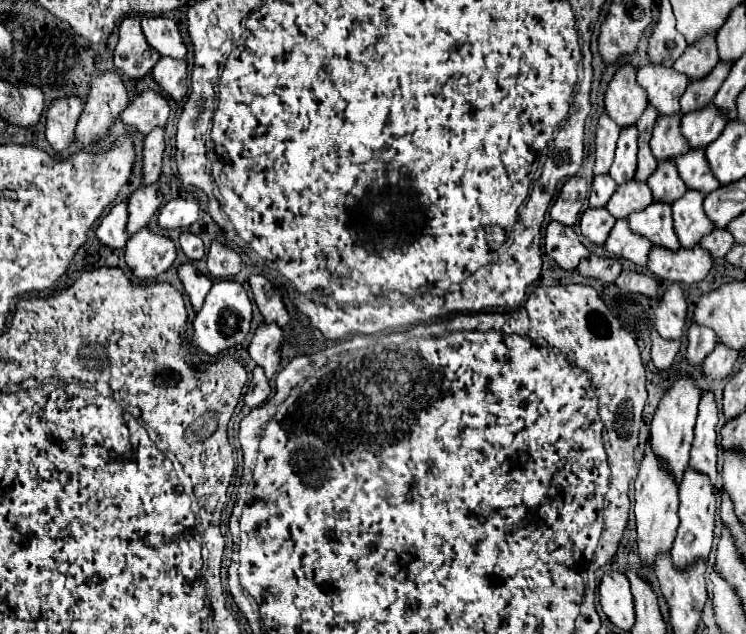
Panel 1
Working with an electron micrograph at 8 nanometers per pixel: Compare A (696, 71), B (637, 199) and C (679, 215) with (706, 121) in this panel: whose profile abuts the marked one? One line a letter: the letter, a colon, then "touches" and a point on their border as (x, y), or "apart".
A: apart
B: apart
C: apart

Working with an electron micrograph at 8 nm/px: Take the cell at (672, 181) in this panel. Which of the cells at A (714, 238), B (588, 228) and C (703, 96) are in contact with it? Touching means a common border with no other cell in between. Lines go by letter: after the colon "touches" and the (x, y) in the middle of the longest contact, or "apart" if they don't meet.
A: apart
B: apart
C: apart

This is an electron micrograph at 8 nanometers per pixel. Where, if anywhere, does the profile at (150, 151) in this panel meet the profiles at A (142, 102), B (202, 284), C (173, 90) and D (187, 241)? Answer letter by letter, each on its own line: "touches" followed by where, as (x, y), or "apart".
A: touches (154, 128)
B: apart
C: apart
D: apart

